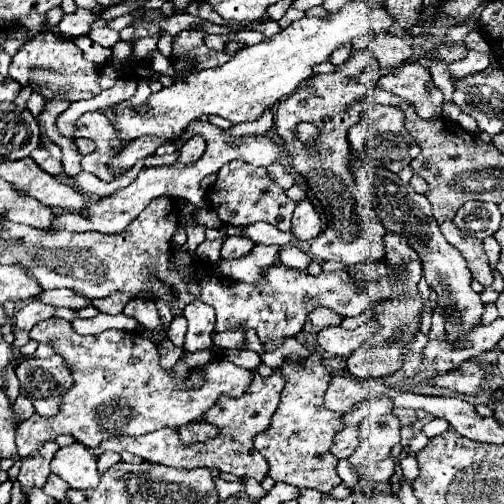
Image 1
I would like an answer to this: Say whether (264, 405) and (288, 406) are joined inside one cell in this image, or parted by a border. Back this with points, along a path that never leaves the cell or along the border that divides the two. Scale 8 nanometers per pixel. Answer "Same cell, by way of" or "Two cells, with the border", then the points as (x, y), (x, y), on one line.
Two cells, with the border (271, 425), (271, 416), (273, 416), (275, 410), (277, 410), (277, 406), (279, 406), (279, 400), (281, 400), (281, 390), (283, 390), (283, 387)

